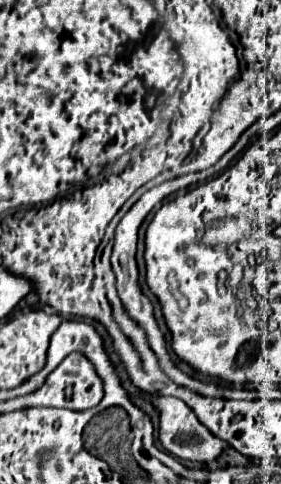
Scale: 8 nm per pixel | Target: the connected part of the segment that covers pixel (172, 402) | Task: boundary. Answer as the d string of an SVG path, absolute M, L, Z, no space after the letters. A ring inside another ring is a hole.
M153 398L155 406L159 408L161 412L161 444L163 448L175 456L175 458L181 458L181 460L193 460L193 462L201 462L201 464L207 464L207 462L213 462L221 456L221 452L227 448L227 444L221 440L221 438L215 438L195 416L195 412L183 404L179 398Z

